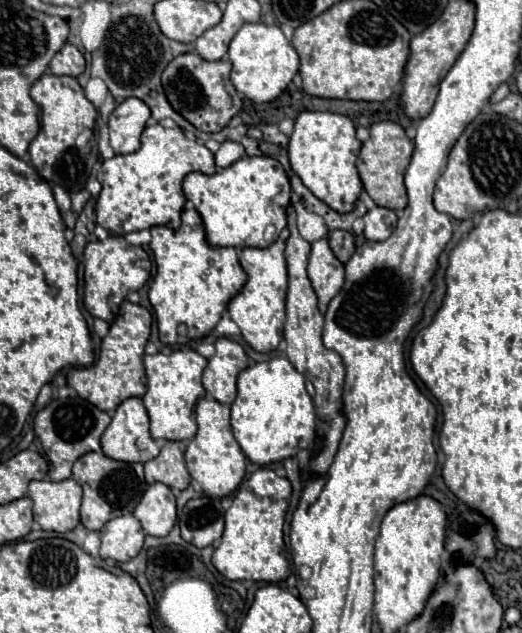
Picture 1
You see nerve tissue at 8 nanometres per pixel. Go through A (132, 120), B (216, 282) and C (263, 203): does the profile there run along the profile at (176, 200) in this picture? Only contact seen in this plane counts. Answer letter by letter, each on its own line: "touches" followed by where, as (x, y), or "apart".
A: touches (136, 149)
B: touches (167, 225)
C: touches (186, 175)

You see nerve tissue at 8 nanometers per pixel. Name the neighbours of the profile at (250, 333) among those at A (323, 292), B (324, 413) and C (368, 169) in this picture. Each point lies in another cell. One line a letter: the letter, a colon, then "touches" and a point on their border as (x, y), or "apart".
A: apart
B: touches (287, 289)
C: apart

